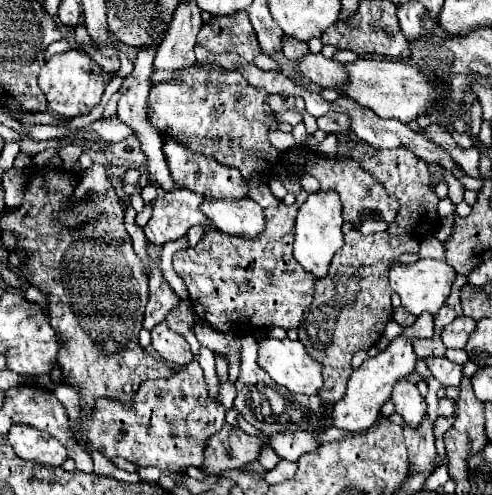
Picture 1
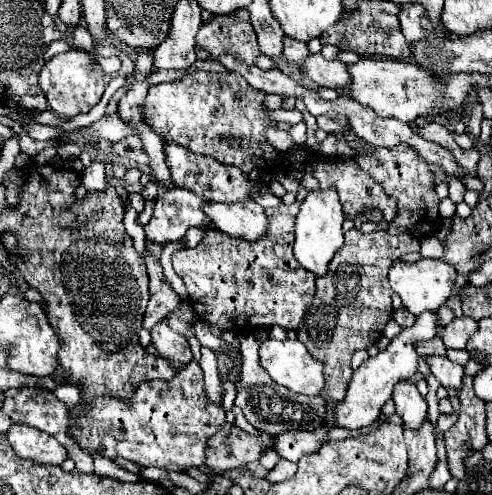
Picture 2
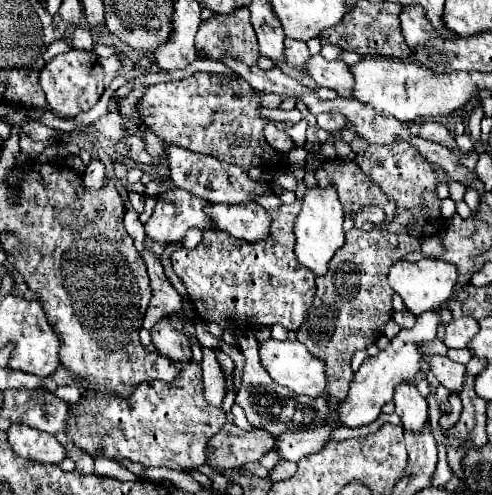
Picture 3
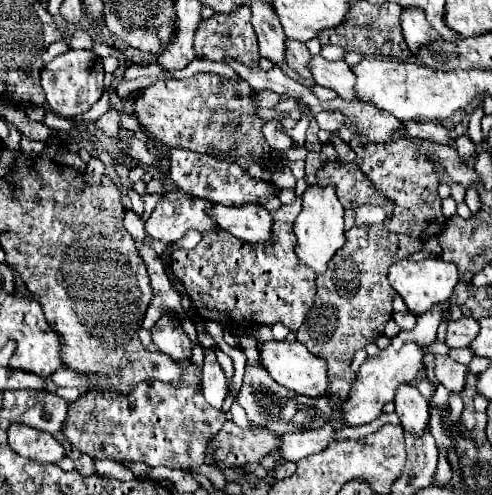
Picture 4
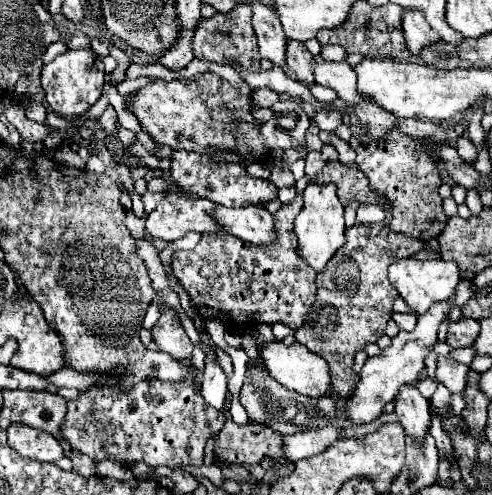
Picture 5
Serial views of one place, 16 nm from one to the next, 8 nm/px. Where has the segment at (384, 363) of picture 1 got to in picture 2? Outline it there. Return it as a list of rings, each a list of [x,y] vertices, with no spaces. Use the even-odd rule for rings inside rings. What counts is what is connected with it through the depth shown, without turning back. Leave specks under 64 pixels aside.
[[[424,312],[420,318],[416,318],[412,328],[404,328],[400,336],[396,336],[384,352],[380,352],[374,358],[368,358],[362,362],[358,370],[354,370],[352,380],[348,382],[348,392],[342,402],[334,408],[334,426],[346,428],[346,430],[360,430],[370,424],[374,424],[380,416],[380,408],[392,398],[394,384],[400,380],[410,380],[416,374],[418,368],[418,354],[414,350],[414,342],[418,340],[430,340],[436,336],[436,314]]]

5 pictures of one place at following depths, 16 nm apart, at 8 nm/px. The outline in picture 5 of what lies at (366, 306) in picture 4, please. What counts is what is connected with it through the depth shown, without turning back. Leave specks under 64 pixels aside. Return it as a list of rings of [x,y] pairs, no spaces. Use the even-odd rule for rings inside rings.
[[[384,222],[352,226],[346,230],[346,244],[332,256],[326,272],[316,276],[316,302],[310,308],[306,322],[296,330],[296,340],[328,362],[332,394],[348,398],[352,384],[356,384],[356,372],[352,370],[354,354],[378,340],[384,334],[386,322],[392,318],[392,302],[398,292],[388,282],[388,266],[422,248],[422,240],[394,234]]]

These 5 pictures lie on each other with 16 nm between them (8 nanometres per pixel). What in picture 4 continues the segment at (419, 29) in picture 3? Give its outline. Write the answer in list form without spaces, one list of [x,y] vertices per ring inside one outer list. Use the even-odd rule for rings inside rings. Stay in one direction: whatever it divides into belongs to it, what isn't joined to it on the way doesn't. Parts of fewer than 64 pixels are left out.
[[[404,8],[400,20],[402,20],[402,34],[406,38],[406,44],[414,54],[422,44],[438,38],[438,32],[428,24],[420,8]]]

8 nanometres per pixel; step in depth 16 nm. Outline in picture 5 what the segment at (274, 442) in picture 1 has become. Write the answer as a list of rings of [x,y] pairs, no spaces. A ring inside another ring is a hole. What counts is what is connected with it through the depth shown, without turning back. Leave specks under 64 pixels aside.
[[[332,424],[320,428],[320,430],[306,430],[306,432],[296,432],[296,434],[286,434],[282,436],[282,448],[284,448],[284,458],[290,462],[298,462],[302,458],[308,458],[312,454],[324,452],[332,442],[338,440],[338,428]]]

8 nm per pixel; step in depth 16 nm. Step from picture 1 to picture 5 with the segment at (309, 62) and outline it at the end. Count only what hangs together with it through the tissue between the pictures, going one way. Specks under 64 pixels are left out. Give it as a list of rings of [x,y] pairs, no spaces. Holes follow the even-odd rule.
[[[314,56],[314,80],[320,86],[336,90],[336,94],[346,102],[362,102],[356,96],[356,74],[346,62],[326,62],[322,56]]]

